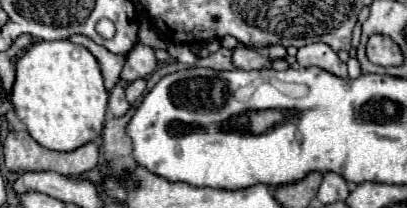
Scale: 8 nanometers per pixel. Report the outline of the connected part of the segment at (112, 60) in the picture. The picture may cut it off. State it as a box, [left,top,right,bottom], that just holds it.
[69,36,125,90]

